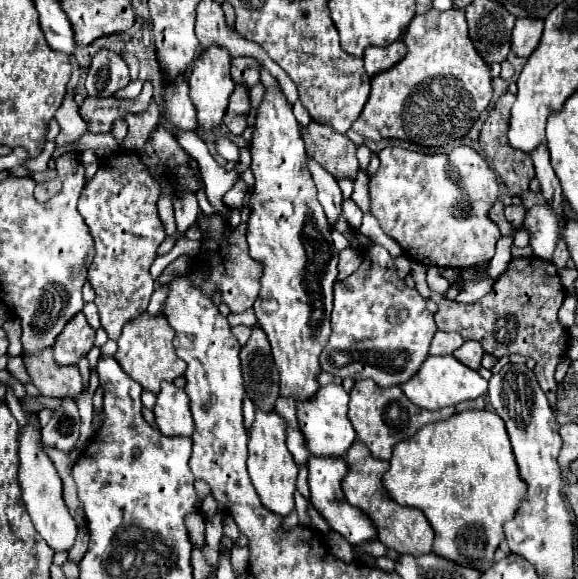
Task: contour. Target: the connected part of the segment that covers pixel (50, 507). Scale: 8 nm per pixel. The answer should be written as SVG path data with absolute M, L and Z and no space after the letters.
M27 414L27 426L19 434L19 484L23 490L23 500L27 506L27 512L33 520L35 530L41 534L41 538L55 550L55 552L69 552L75 544L77 526L71 518L63 496L61 496L61 478L53 466L53 462L47 458L47 454L41 448L41 434L37 428L39 420L35 414Z

